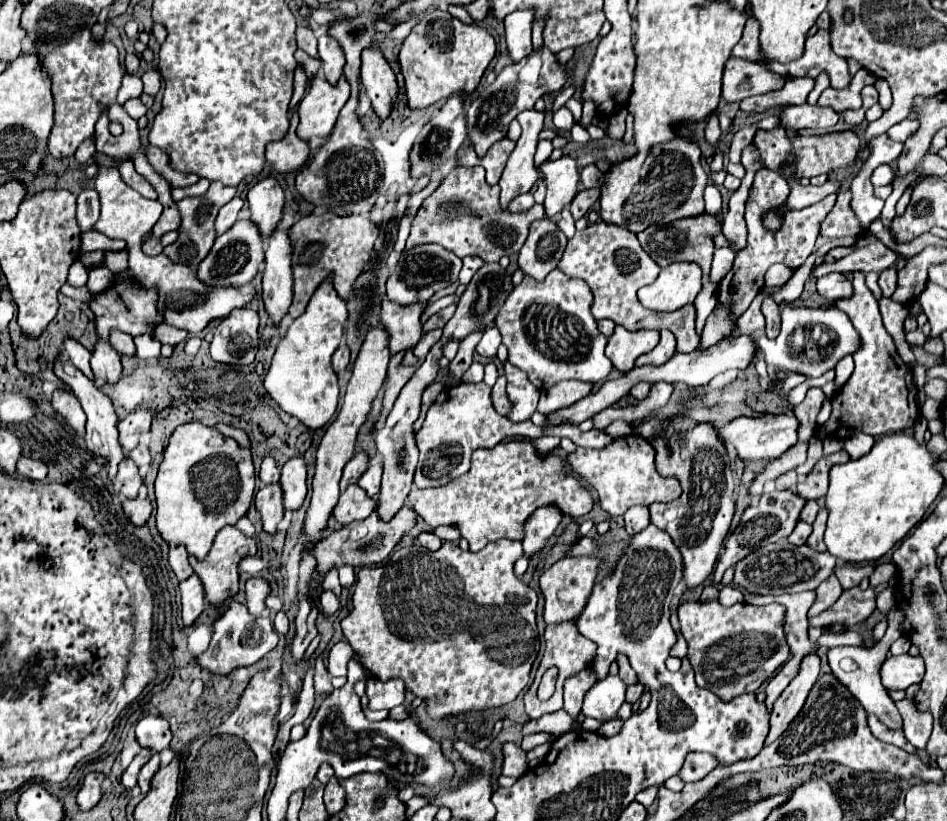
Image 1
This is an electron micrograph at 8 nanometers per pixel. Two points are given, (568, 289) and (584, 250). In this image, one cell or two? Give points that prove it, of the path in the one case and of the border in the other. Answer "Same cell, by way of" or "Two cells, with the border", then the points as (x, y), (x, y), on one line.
Two cells, with the border (557, 269), (561, 270), (571, 279), (583, 280), (588, 284), (593, 294), (590, 310), (597, 321)

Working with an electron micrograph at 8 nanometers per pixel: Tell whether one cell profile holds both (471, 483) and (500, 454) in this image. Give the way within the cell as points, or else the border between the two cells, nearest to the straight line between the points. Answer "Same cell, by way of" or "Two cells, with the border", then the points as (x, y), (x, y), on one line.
Same cell, by way of (483, 466)

